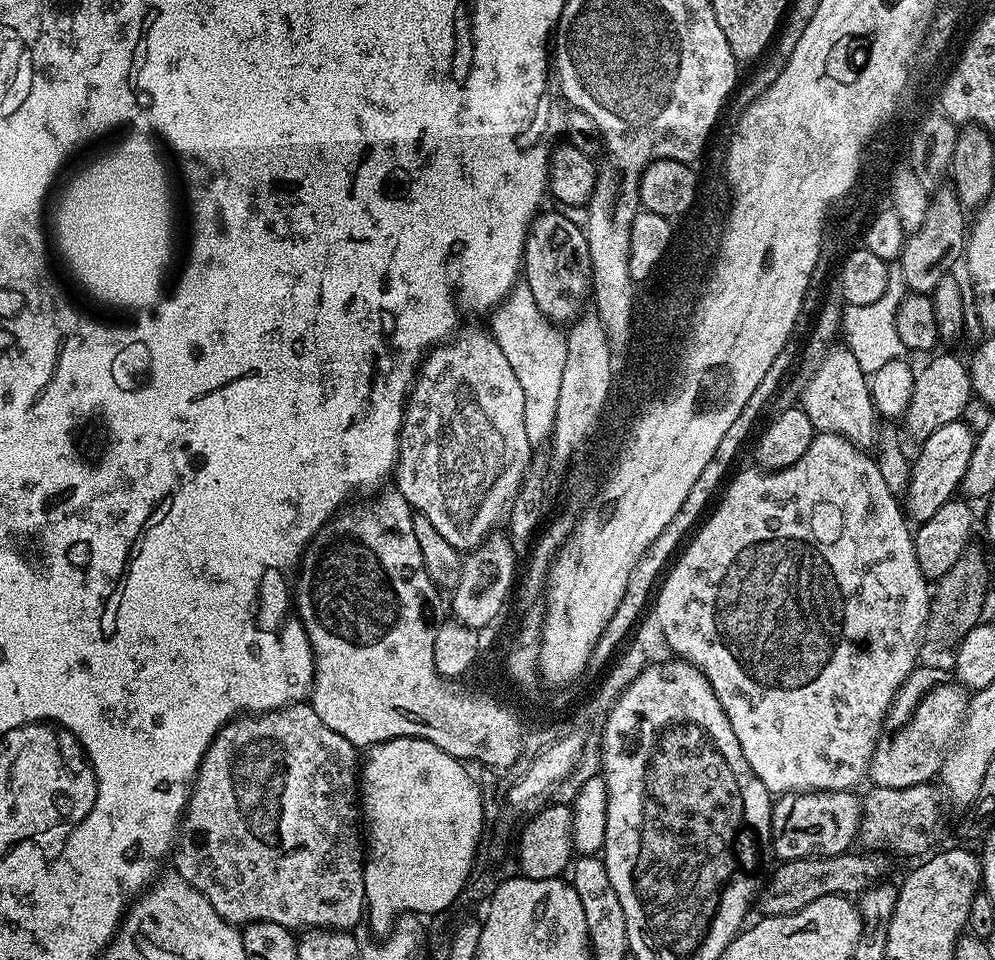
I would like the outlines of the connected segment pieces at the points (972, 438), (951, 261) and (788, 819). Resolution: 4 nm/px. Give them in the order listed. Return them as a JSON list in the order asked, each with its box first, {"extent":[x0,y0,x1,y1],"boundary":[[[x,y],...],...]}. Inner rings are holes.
[{"extent":[906,419,977,521],"boundary":[[[963,419],[946,422],[946,426],[938,426],[934,434],[923,437],[924,445],[920,453],[911,461],[912,480],[908,484],[906,493],[906,512],[913,521],[928,520],[945,504],[947,500],[957,495],[958,489],[964,481],[966,466],[976,449],[977,433],[966,425]]]},{"extent":[900,186,966,294],"boundary":[[[941,186],[931,193],[925,221],[917,232],[905,239],[904,249],[900,252],[906,286],[912,294],[932,294],[942,278],[951,273],[956,264],[961,263],[966,252],[966,209],[960,204],[956,189]]]},{"extent":[771,790,864,862],"boundary":[[[849,790],[779,795],[771,812],[773,855],[783,862],[814,856],[840,856],[849,851],[859,837],[864,813],[863,801],[856,794]]]}]

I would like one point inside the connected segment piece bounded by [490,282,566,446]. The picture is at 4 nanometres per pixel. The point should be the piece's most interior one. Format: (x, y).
(536, 349)

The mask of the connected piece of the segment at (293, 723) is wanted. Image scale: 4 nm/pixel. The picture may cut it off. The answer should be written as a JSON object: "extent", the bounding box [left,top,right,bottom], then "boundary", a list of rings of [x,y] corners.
{"extent":[174,703,366,930],"boundary":[[[311,703],[287,704],[285,708],[275,708],[272,712],[241,714],[236,719],[229,720],[222,731],[212,739],[210,746],[206,750],[206,754],[202,758],[200,768],[196,771],[196,778],[192,781],[192,791],[188,794],[188,805],[184,807],[184,819],[180,822],[179,836],[174,845],[174,857],[176,856],[176,868],[174,868],[174,872],[175,875],[181,876],[187,884],[194,886],[194,890],[201,892],[206,898],[206,902],[210,902],[210,906],[214,906],[214,910],[218,910],[218,914],[223,920],[229,920],[231,924],[237,926],[253,924],[254,922],[278,922],[278,926],[286,926],[293,930],[315,930],[318,928],[352,930],[355,929],[355,924],[360,919],[363,921],[366,916],[366,901],[364,899],[364,861],[366,859],[366,848],[362,843],[362,828],[358,823],[361,816],[362,812],[358,807],[358,750],[350,742],[346,742],[346,738],[342,738],[342,734],[334,734],[334,730],[330,730],[330,726],[326,726],[326,722],[322,722],[322,718],[318,718],[318,714],[314,714]]]}

